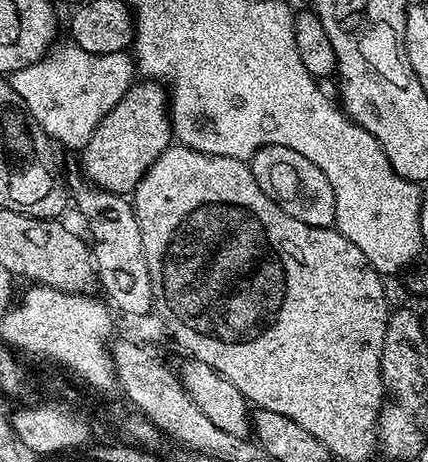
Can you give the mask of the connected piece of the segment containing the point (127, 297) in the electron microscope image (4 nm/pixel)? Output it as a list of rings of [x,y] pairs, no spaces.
[[[83,178],[72,184],[70,181],[69,188],[73,193],[74,207],[75,204],[79,207],[80,214],[87,219],[92,238],[96,240],[93,255],[97,265],[97,280],[101,288],[103,284],[107,291],[106,299],[116,309],[119,307],[131,316],[143,316],[147,311],[150,313],[155,307],[155,299],[149,278],[149,262],[145,262],[145,246],[141,246],[141,226],[137,226],[132,201],[118,192],[96,188]]]

